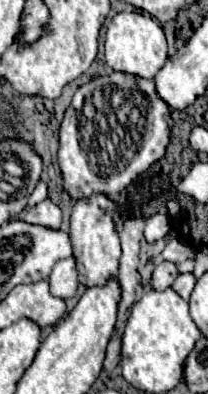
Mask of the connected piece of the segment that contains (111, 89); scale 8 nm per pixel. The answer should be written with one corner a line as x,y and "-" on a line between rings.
111,73
107,77
97,77
77,89
73,101
61,123
61,145
57,153
63,187
71,199
89,199
89,195
117,195
123,191
139,173
147,171
157,159
165,155
171,131
171,111
155,95
155,83
133,77
127,73

